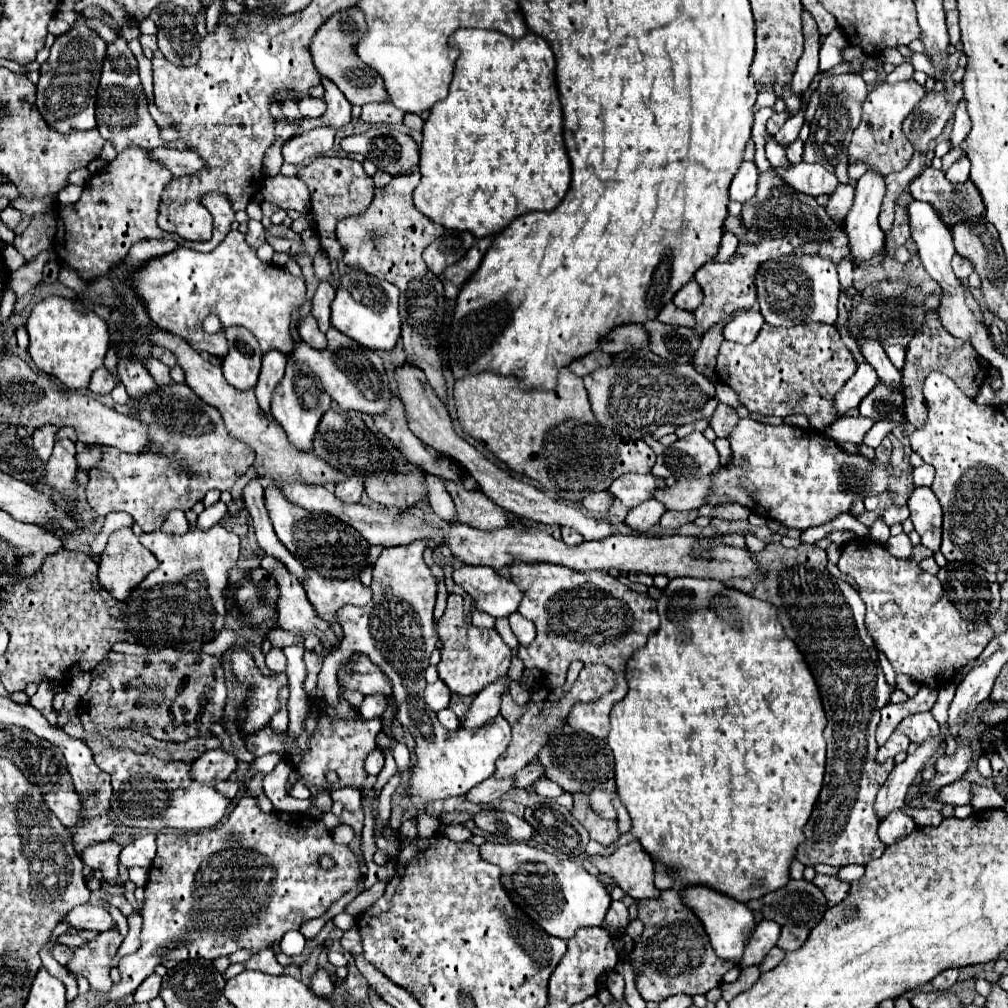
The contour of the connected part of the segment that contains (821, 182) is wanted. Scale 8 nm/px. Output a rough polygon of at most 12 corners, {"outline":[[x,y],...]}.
{"outline":[[819,163],[775,169],[795,191],[833,193],[839,179]]}

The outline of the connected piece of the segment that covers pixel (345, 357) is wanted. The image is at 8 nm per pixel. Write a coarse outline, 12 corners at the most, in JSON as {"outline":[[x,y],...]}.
{"outline":[[331,327],[321,351],[301,343],[341,409],[377,415],[391,387],[381,357]]}

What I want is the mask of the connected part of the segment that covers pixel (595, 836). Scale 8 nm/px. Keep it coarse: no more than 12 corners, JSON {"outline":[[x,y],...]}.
{"outline":[[573,795],[573,817],[593,841],[611,845],[617,821],[601,819],[585,795]]}

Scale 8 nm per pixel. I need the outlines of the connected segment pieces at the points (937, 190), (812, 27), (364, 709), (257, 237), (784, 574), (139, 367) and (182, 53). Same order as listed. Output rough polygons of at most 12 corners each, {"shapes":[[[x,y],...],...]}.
{"shapes":[[[925,167],[909,185],[947,227],[985,213],[969,179],[945,187],[941,169]],[[803,9],[805,49],[793,75],[793,91],[803,95],[819,73],[819,31]],[[367,695],[359,711],[363,719],[381,717],[387,701],[383,695]],[[249,221],[245,241],[253,249],[265,243],[261,221]],[[817,545],[727,585],[779,609],[827,713],[827,769],[795,859],[879,859],[891,687],[865,603]],[[117,363],[117,375],[129,397],[143,397],[155,381],[143,363]],[[163,3],[149,19],[159,51],[177,67],[195,65],[199,41],[193,19]]]}

